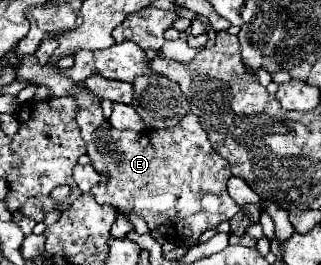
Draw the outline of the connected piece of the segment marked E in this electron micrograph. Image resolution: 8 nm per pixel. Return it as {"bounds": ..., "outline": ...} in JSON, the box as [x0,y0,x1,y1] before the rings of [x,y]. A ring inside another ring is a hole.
{"bounds":[19,55,239,241],"outline":[[[35,55],[19,59],[19,81],[21,79],[45,85],[51,97],[75,97],[79,107],[75,119],[87,143],[91,165],[109,177],[107,183],[99,183],[89,191],[95,201],[113,205],[121,211],[139,213],[151,231],[157,229],[165,233],[169,241],[175,241],[177,237],[179,241],[199,239],[207,229],[215,229],[239,211],[239,205],[227,195],[225,181],[231,177],[229,165],[211,147],[207,133],[193,113],[183,117],[175,127],[151,131],[149,137],[147,133],[119,131],[111,127],[103,117],[101,99],[93,97],[89,89],[81,87],[73,79],[67,79],[57,65],[39,67]]]}

